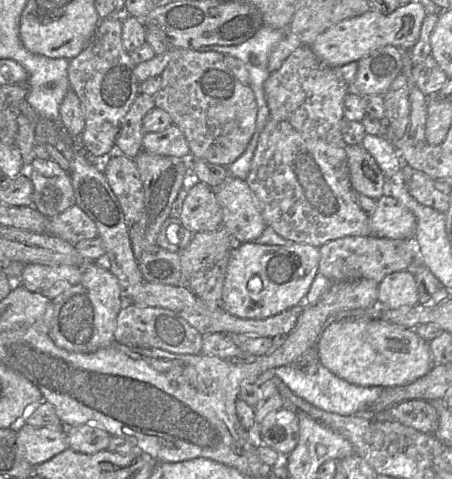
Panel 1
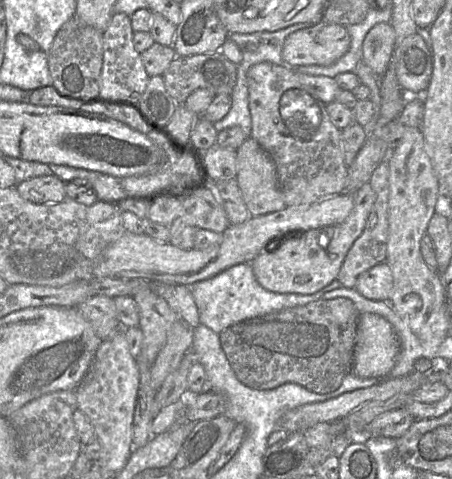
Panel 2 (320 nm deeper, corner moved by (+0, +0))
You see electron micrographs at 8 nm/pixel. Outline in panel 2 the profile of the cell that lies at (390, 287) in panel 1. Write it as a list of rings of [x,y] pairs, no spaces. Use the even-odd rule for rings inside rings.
[[[384,262],[361,273],[355,289],[371,300],[389,302],[393,293],[394,280],[390,266]]]

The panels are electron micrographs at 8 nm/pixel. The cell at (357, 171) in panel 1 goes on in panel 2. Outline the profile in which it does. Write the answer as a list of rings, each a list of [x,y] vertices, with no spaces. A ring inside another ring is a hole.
[[[369,182],[354,193],[354,207],[341,223],[308,231],[296,231],[275,244],[271,253],[262,251],[251,262],[258,283],[266,290],[282,294],[310,295],[337,279],[344,259],[355,240],[362,234],[375,201]]]

